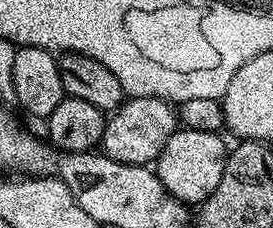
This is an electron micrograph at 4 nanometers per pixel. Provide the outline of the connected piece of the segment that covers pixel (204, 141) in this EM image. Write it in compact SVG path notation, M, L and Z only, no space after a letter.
M181 128L174 131L173 136L165 143L155 161L155 173L162 187L174 200L182 205L200 205L219 186L219 178L223 178L223 166L227 155L227 147L216 132Z

